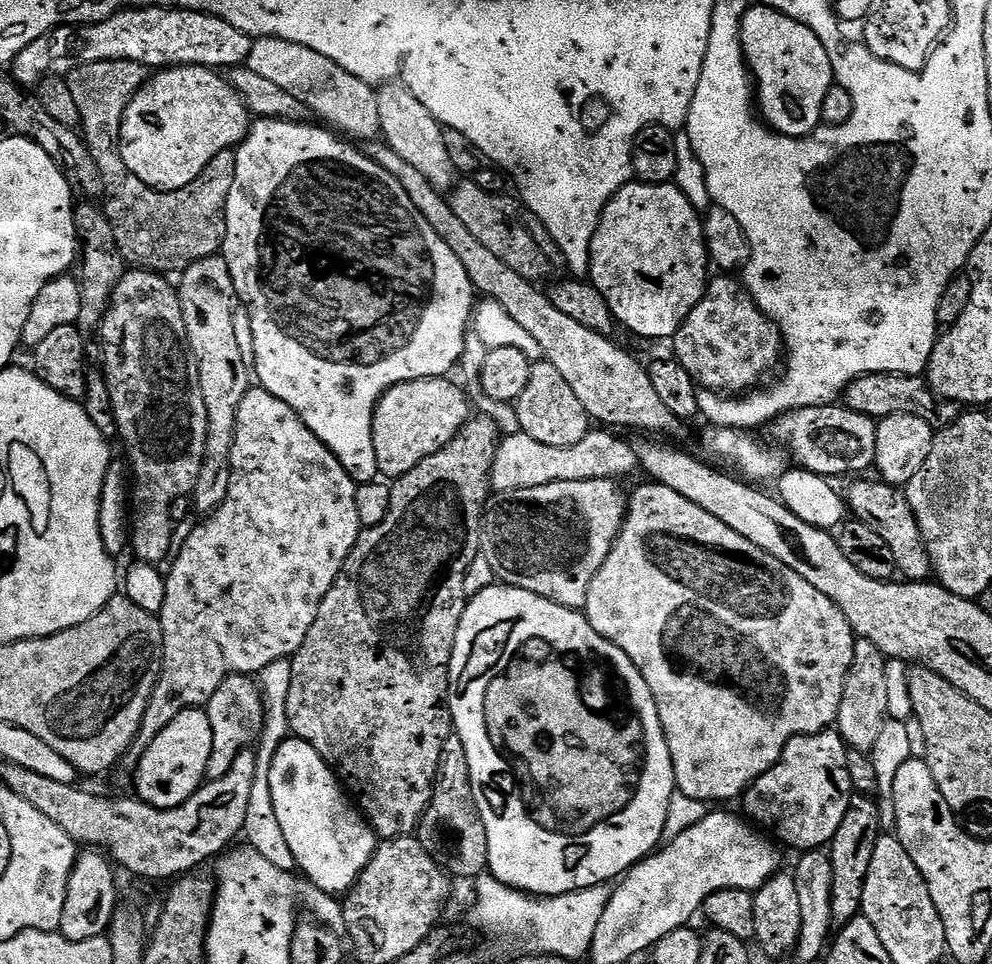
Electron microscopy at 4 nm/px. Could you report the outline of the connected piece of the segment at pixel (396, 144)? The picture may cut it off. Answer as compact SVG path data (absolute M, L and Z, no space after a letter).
M381 95L380 128L387 147L392 148L402 162L414 166L414 170L422 174L431 188L441 194L448 194L457 187L458 173L447 149L445 129L430 114L430 110L422 106L422 102L411 98L395 100L392 96Z

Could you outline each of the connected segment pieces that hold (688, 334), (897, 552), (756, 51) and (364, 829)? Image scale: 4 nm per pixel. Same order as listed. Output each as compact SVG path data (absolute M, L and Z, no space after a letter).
M743 291L740 292L720 292L717 296L705 296L704 301L689 314L687 322L674 337L675 359L692 375L692 379L701 389L712 394L744 394L755 389L755 384L775 366L776 359L782 356L780 334L753 303L752 297Z
M856 478L846 491L846 508L865 524L867 531L875 536L889 552L892 553L892 561L896 563L896 571L908 582L924 582L929 579L928 568L930 561L928 552L924 549L924 540L920 537L920 531L916 520L907 507L907 501L900 496L895 487L883 482L877 482L872 478Z
M761 6L761 8L752 8L743 13L740 22L740 51L744 60L748 63L748 71L751 72L754 81L754 92L758 97L758 112L762 117L765 124L781 138L787 138L789 141L800 142L808 136L816 127L821 127L824 118L824 103L826 98L830 94L830 90L834 87L833 75L832 75L832 63L830 62L830 54L826 54L826 46L822 46L822 42L818 42L818 38L812 30L802 26L786 18L780 12L776 12L774 9L767 6Z
M289 738L276 752L272 760L272 769L268 772L266 791L270 794L274 814L278 814L278 823L282 826L282 835L296 859L297 869L308 875L308 884L320 888L329 894L338 892L351 893L357 887L362 875L372 862L378 847L378 837L368 827L359 808L350 799L349 793L340 782L326 761L320 757L318 750L304 740Z

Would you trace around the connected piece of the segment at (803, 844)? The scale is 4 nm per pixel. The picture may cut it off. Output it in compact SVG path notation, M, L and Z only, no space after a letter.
M835 731L798 736L788 743L779 764L759 776L743 797L744 808L778 839L800 852L831 845L854 803L848 758L850 752Z

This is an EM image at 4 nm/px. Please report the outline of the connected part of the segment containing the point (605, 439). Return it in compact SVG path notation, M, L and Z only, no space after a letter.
M604 428L590 430L586 437L572 449L554 449L536 442L523 432L501 439L492 467L493 491L517 493L526 488L544 486L556 481L576 481L577 479L613 479L618 474L628 475L636 467L636 456L616 436Z

